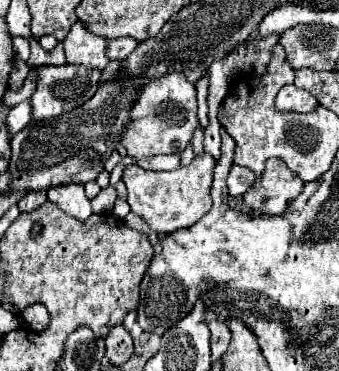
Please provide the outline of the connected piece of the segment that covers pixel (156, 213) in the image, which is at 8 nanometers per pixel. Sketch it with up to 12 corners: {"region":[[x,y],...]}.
{"region":[[215,164],[129,166],[131,212],[157,234],[195,224],[213,206]]}

